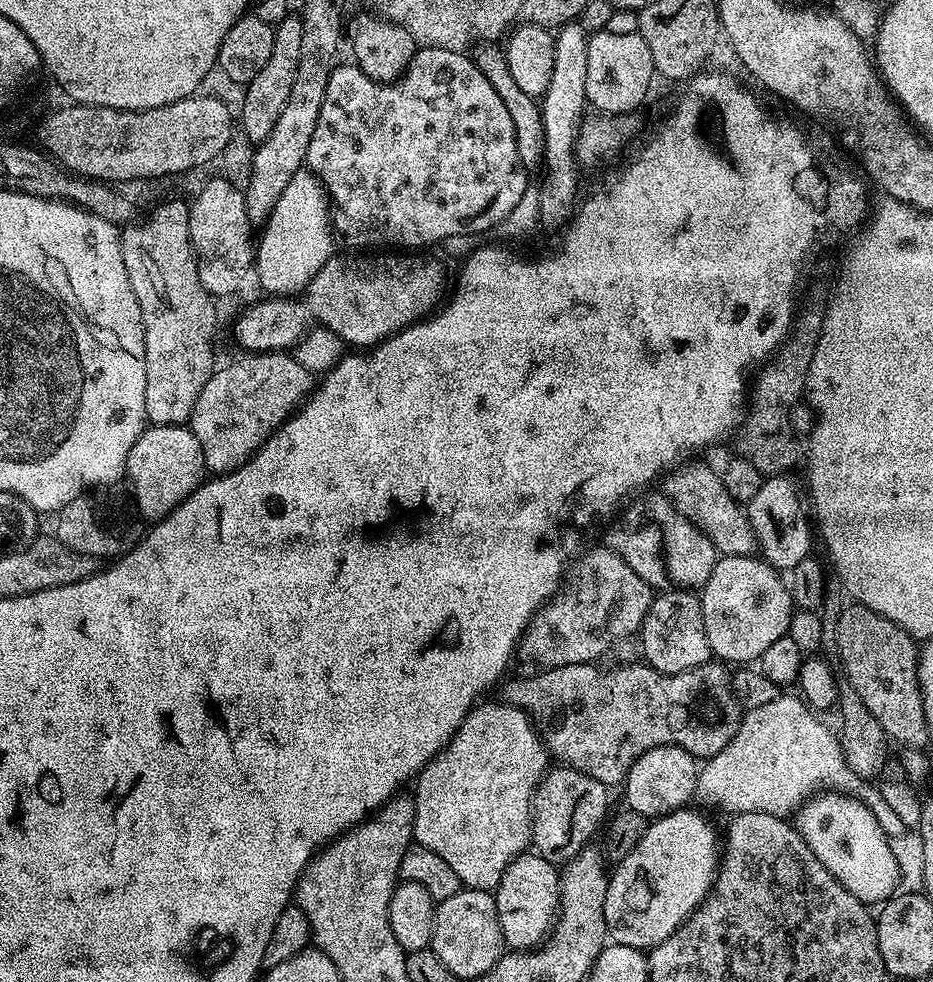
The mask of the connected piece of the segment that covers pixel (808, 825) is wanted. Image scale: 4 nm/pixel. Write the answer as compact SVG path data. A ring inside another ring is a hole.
M828 790L825 796L812 794L800 804L794 816L794 827L814 850L814 858L834 874L834 878L854 898L869 906L880 906L891 899L900 887L900 864L896 861L893 841L882 830L863 799L852 794Z

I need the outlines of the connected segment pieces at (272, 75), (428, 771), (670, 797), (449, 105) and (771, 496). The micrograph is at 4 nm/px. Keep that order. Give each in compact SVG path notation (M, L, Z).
M290 14L275 25L270 62L266 62L266 66L262 66L262 70L258 70L258 74L254 74L252 81L243 89L244 101L240 104L238 124L244 127L245 134L252 142L265 140L270 130L274 130L274 122L278 122L278 114L282 114L282 106L286 106L286 98L290 98L290 89L294 87L298 58L302 58L302 22L299 15Z
M497 702L497 704L484 703L477 703L473 707L468 717L462 722L462 726L458 726L456 733L448 739L448 744L441 748L440 753L415 777L416 817L414 818L412 835L415 843L426 846L426 850L434 850L434 854L438 854L438 858L445 860L454 869L454 874L458 874L463 887L495 893L496 887L500 885L500 879L506 870L506 866L510 866L512 859L521 855L532 843L532 793L535 792L536 785L544 779L546 769L550 764L550 757L527 714L515 708L512 704L503 702Z
M676 744L646 750L646 754L636 759L634 766L630 766L628 775L624 777L622 791L628 799L627 807L646 818L659 818L669 816L671 812L679 812L685 806L691 805L688 803L693 803L697 775L697 757L691 756Z
M417 47L415 54L412 55L412 60L408 63L408 69L405 70L403 76L398 80L392 81L390 84L379 84L377 80L371 80L366 74L362 74L360 68L355 66L349 66L349 68L342 68L342 66L334 67L330 74L330 78L326 82L326 94L322 102L322 110L318 114L318 122L314 126L314 138L310 138L310 150L308 151L306 164L312 175L323 184L325 192L328 193L330 201L330 219L335 235L339 237L339 239L341 236L341 238L352 247L352 250L368 250L371 244L376 247L373 248L376 250L383 249L380 248L383 244L388 247L385 248L388 250L428 250L431 244L436 244L439 240L440 243L446 242L451 236L475 237L475 232L488 232L495 224L496 227L503 225L504 221L508 219L508 216L514 210L514 206L518 206L518 202L522 202L524 189L529 187L530 184L529 177L526 175L524 168L520 165L520 159L518 158L518 146L514 138L514 122L510 122L510 110L506 110L505 104L502 103L502 98L498 98L498 93L494 90L494 86L490 86L486 74L482 74L482 70L478 70L476 61L471 55L448 49Z
M784 474L767 477L758 494L754 494L754 498L746 504L746 515L756 535L759 555L777 570L793 568L798 566L798 562L809 559L812 536L814 540L805 501L804 504L800 501L795 482L788 479L792 478Z

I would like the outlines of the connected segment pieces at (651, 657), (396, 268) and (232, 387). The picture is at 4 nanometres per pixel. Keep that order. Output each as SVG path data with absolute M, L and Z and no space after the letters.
M664 590L653 599L644 624L638 633L638 641L644 647L643 659L655 672L673 676L691 668L709 663L712 651L702 622L700 597L692 590Z
M339 254L329 256L306 289L308 304L312 307L313 314L324 323L323 327L329 332L335 332L345 345L357 344L360 347L357 349L360 350L371 349L379 345L381 340L386 340L408 325L427 317L441 303L440 283L444 280L443 266L438 261L431 260L428 254L372 255L376 256L352 254L349 260L343 260Z
M287 351L240 355L244 356L213 371L198 394L198 402L194 402L190 427L198 446L202 446L204 467L212 474L241 468L314 391L313 372Z

